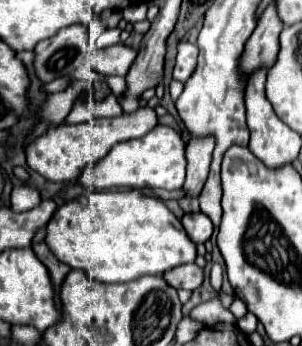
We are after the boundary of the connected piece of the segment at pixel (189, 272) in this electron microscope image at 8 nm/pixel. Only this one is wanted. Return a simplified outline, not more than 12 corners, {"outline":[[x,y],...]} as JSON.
{"outline":[[198,264],[168,270],[166,280],[174,288],[196,290],[204,282]]}

